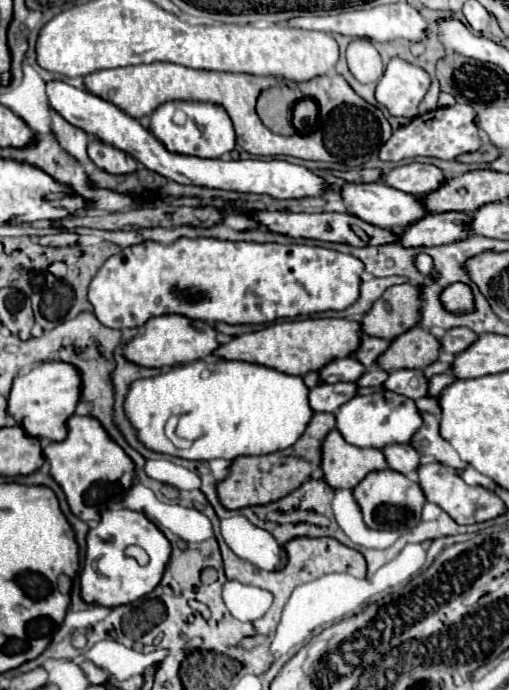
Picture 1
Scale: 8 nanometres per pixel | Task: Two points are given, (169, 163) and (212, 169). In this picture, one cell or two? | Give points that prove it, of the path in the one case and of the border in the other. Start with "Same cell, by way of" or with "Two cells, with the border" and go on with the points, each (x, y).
Same cell, by way of (190, 170)

